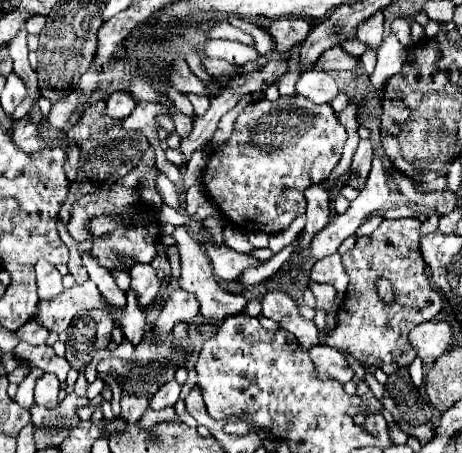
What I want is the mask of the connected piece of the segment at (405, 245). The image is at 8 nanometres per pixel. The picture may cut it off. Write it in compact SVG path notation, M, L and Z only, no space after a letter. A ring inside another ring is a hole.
M383 218L379 228L371 236L357 238L355 246L347 254L343 254L343 264L349 274L349 286L347 296L337 312L337 330L325 340L327 346L349 350L371 372L375 368L383 368L387 374L391 374L399 366L413 362L415 348L409 342L409 332L417 324L439 316L445 304L443 296L433 288L429 280L419 242L421 222L417 218ZM377 276L389 278L393 282L395 302L391 306L383 304L373 288Z

